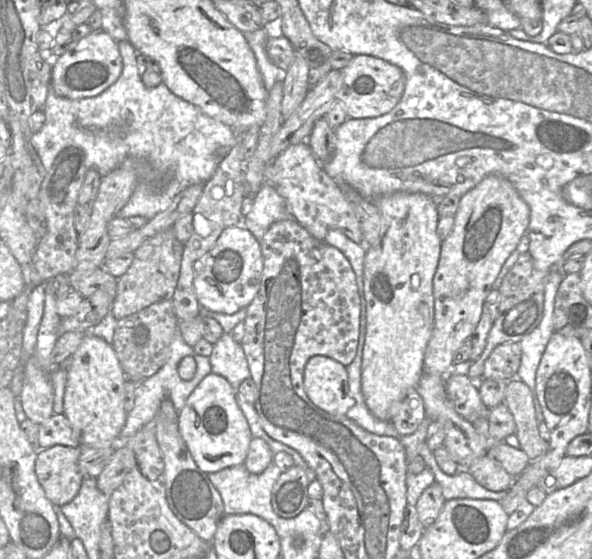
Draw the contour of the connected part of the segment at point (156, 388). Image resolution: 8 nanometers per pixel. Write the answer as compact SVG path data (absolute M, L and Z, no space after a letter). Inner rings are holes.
M178 328L176 329L174 338L170 345L169 355L162 366L162 368L153 376L142 380L135 390L135 403L133 409L127 413L126 422L121 430L116 443L127 443L131 437L133 437L139 430L145 425L154 421L155 416L161 406L162 401L168 398L174 404L176 410L180 411L188 397L199 385L199 383L209 374L212 373L209 357L203 357L195 353L193 347L188 346L180 334ZM185 357L191 357L196 363L196 372L194 377L190 380L183 380L179 373L178 367L181 360Z

